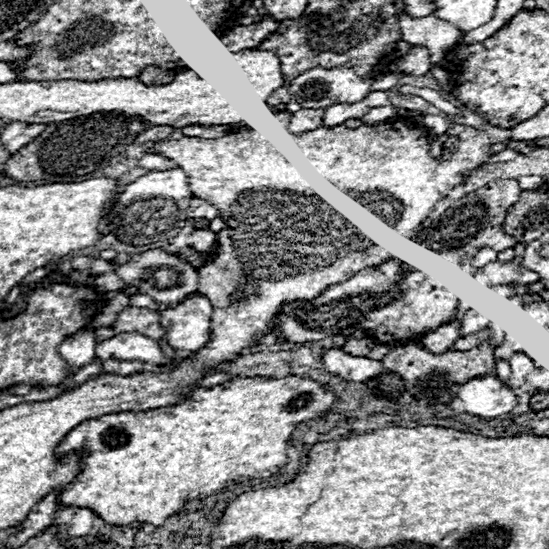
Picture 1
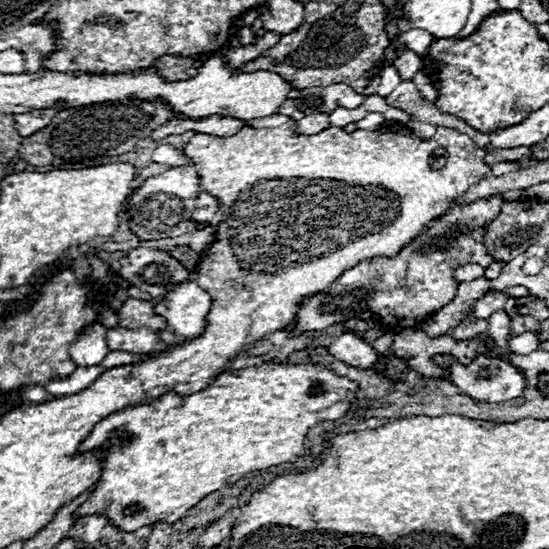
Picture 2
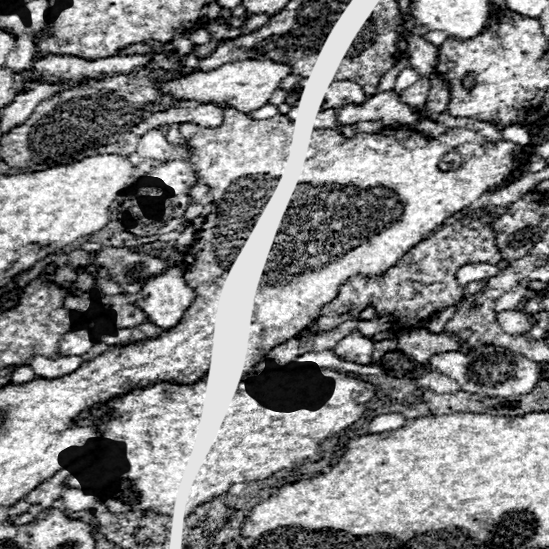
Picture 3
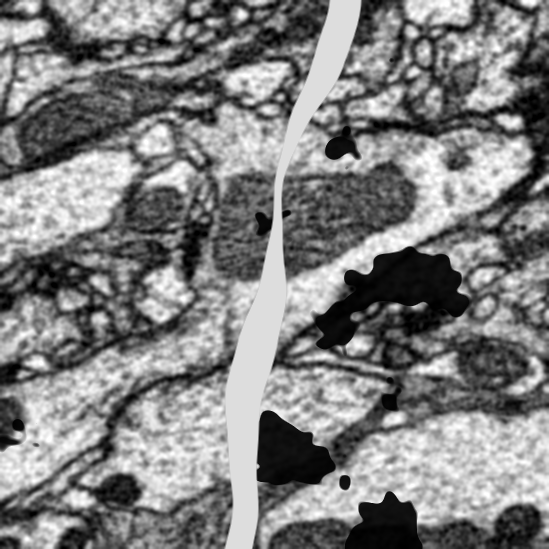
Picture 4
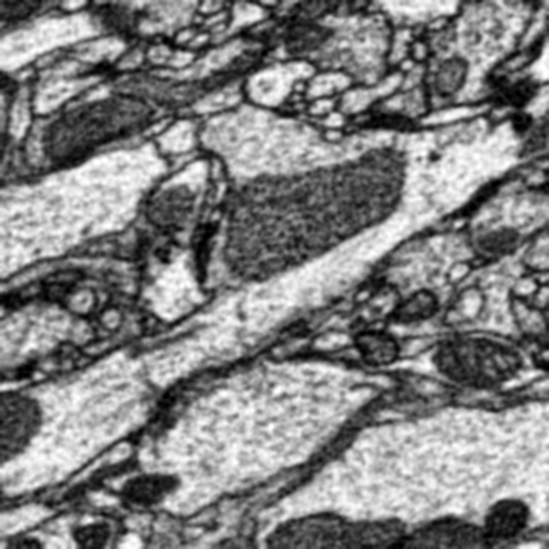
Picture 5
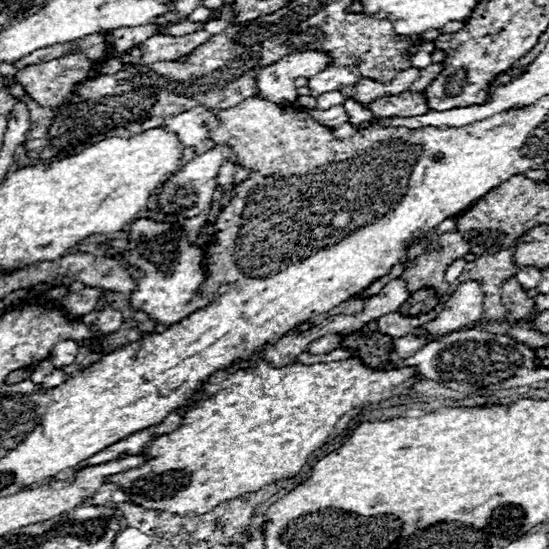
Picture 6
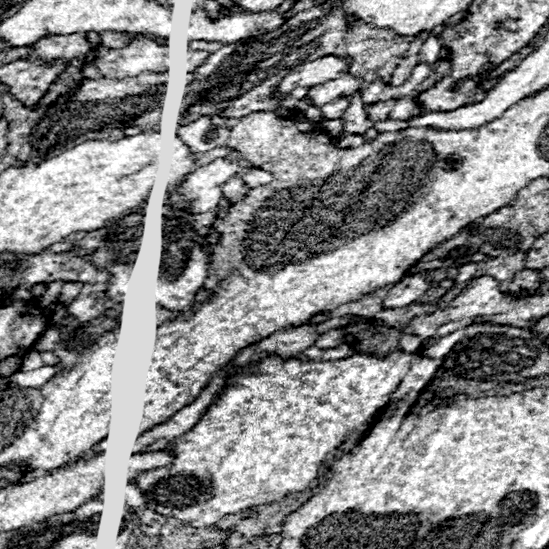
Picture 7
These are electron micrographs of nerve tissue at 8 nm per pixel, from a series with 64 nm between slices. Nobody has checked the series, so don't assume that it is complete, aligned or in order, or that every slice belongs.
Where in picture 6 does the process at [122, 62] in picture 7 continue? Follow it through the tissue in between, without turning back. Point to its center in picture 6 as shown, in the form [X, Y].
[162, 48]

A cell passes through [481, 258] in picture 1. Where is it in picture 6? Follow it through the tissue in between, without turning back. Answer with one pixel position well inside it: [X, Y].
[456, 269]

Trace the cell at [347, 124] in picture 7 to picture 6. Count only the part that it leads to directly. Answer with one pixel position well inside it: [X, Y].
[356, 114]

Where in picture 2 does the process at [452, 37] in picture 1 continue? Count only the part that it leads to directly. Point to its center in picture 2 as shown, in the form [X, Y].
[418, 41]

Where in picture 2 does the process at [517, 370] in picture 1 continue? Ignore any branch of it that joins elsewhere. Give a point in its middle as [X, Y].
[522, 346]

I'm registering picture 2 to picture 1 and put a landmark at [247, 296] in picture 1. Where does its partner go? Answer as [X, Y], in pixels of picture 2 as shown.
[249, 288]

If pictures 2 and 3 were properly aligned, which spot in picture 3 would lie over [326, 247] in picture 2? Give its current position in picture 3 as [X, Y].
[322, 260]

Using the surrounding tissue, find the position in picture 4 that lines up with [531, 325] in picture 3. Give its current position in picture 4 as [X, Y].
[540, 326]

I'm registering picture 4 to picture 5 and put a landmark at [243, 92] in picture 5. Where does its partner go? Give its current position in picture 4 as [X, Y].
[232, 90]

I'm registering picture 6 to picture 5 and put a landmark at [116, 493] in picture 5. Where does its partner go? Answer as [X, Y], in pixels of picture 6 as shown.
[114, 491]

